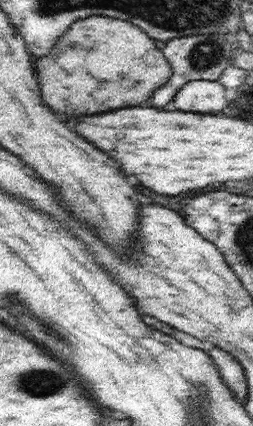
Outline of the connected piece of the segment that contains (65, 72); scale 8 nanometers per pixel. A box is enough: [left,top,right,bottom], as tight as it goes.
[36,17,172,121]

